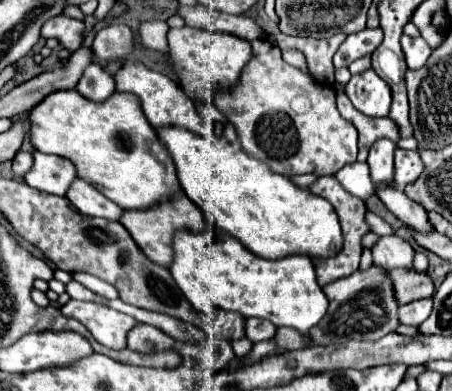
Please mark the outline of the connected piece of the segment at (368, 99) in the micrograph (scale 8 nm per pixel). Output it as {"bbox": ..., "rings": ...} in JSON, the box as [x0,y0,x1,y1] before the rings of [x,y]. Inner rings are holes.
{"bbox":[346,69,390,117],"rings":[[[374,69],[354,75],[346,85],[346,95],[364,115],[386,117],[390,111],[390,85]]]}

